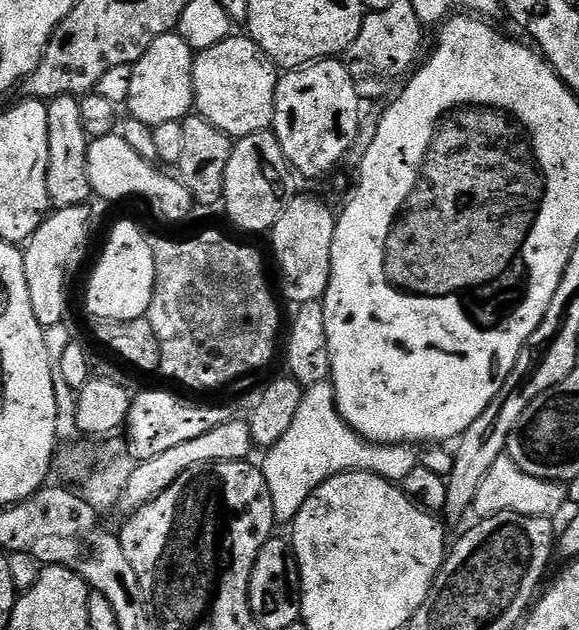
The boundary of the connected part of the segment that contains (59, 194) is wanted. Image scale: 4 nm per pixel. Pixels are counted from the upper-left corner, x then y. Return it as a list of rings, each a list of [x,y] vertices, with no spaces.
[[[59,96],[47,101],[47,106],[50,122],[50,162],[46,170],[46,190],[49,201],[56,208],[88,204],[94,196],[88,173],[90,138],[86,130],[82,130],[80,101],[74,96]]]

